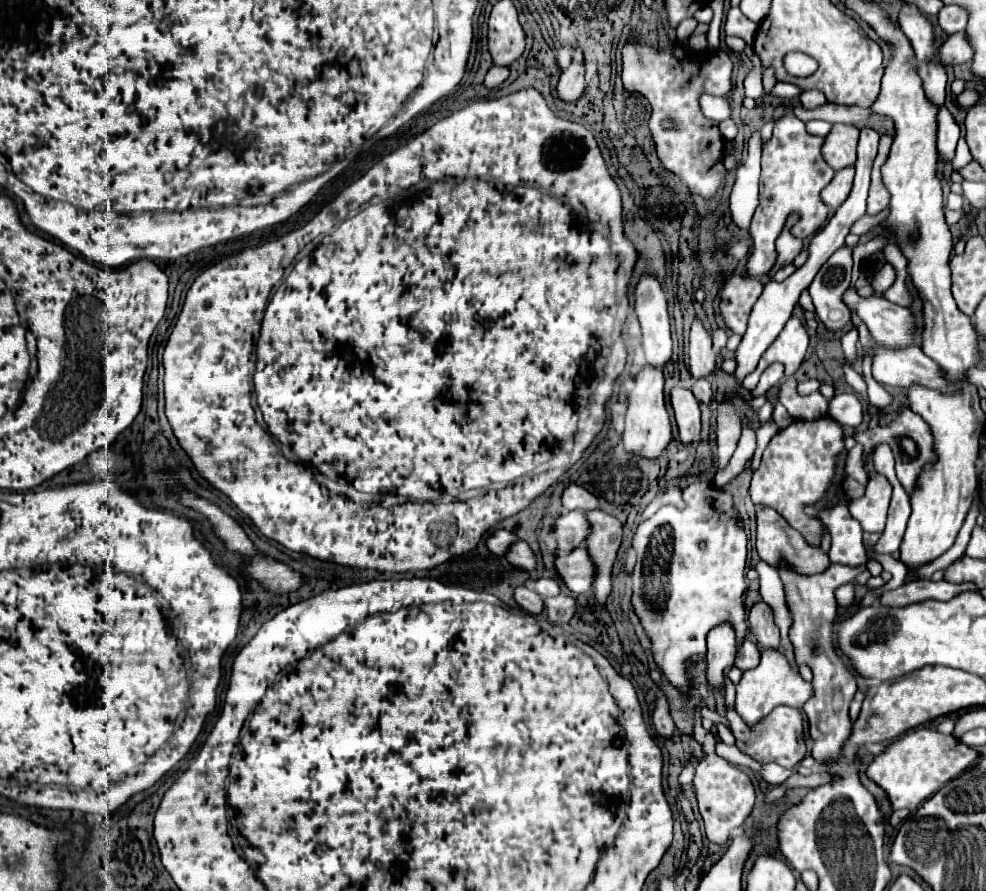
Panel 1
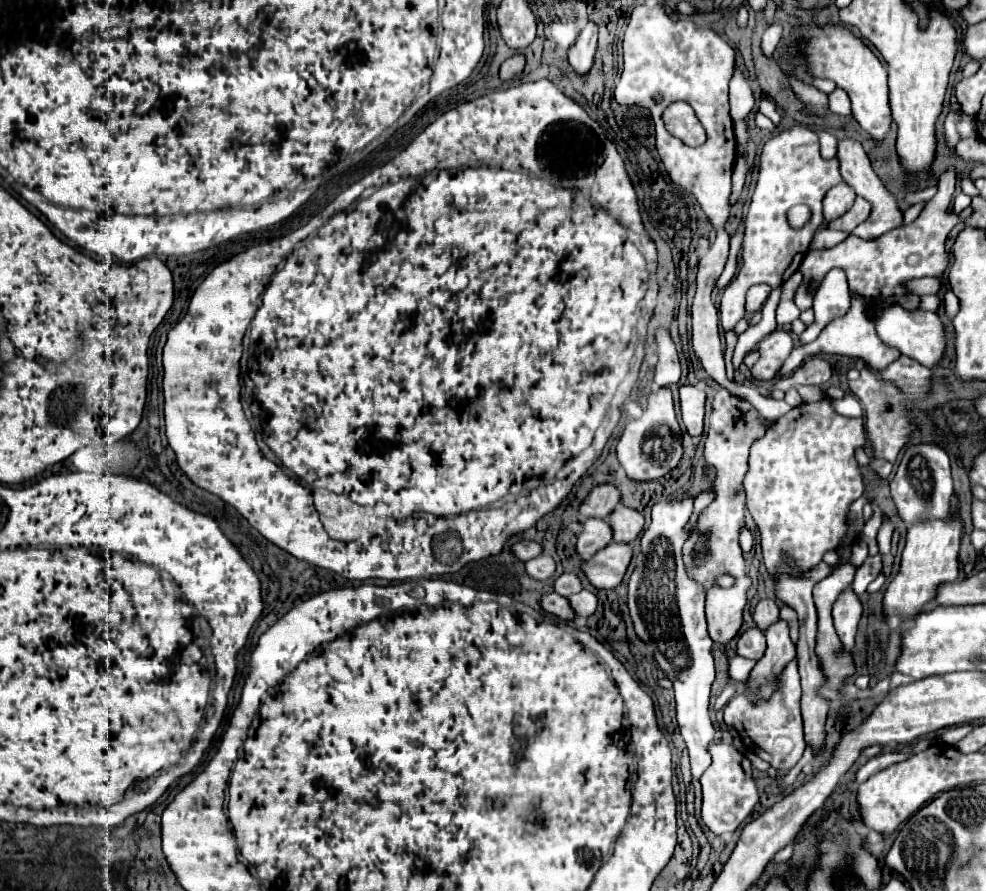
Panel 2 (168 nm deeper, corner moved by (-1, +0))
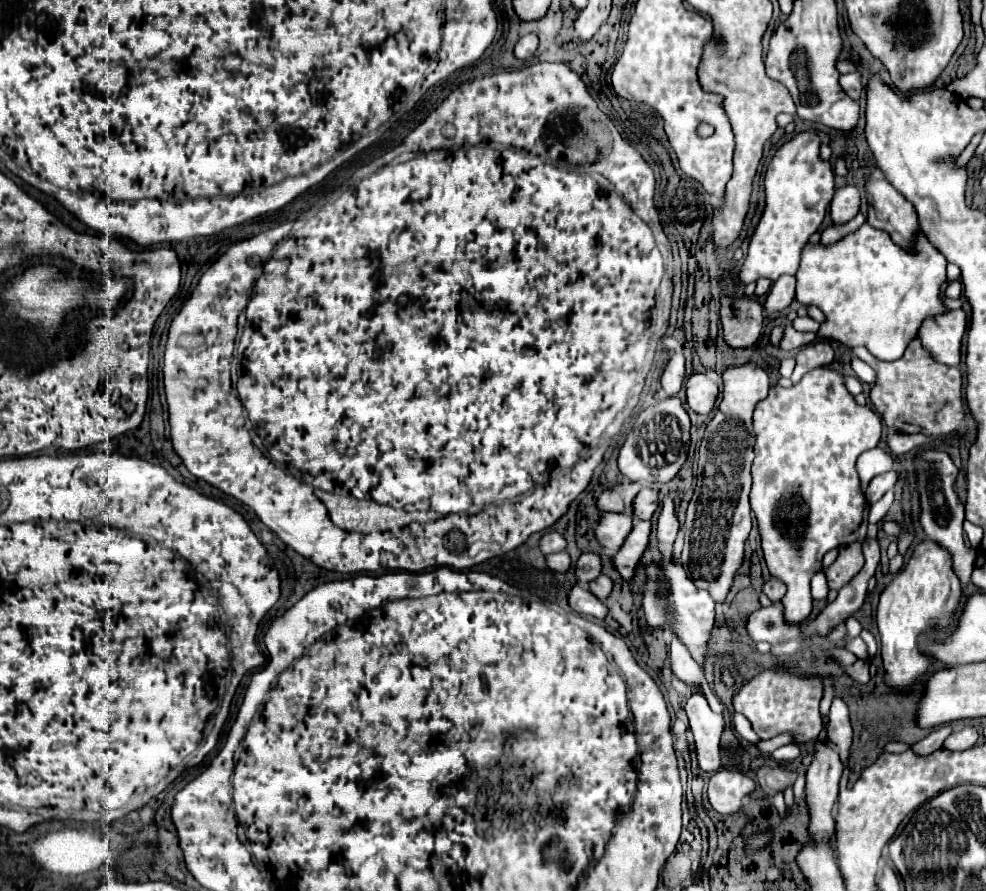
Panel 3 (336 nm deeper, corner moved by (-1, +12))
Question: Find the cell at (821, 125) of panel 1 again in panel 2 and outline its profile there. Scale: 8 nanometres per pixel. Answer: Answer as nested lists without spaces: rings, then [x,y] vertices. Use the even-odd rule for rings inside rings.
[[[820,131],[820,147],[822,147],[822,157],[832,159],[836,155],[836,137],[830,131]]]

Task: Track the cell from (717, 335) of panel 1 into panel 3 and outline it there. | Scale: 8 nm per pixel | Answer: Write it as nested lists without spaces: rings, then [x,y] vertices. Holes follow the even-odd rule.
[[[800,133],[782,145],[764,179],[766,209],[750,239],[748,257],[740,269],[744,285],[766,277],[776,281],[780,275],[794,275],[800,267],[800,253],[810,235],[816,233],[824,221],[826,209],[834,197],[834,171],[828,161],[820,159],[820,139],[816,133]]]

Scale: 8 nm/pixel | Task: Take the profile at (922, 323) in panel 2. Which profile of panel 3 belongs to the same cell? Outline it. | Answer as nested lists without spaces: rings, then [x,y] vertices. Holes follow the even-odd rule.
[[[962,309],[950,311],[944,317],[928,319],[918,331],[924,347],[936,357],[936,361],[950,367],[960,367],[962,337],[966,333],[966,313]]]

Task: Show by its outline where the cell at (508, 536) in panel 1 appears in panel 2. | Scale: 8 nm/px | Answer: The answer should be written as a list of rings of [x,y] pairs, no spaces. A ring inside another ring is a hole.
[[[516,541],[512,545],[512,553],[520,559],[520,561],[528,561],[532,557],[536,557],[542,551],[542,547],[534,541]]]

